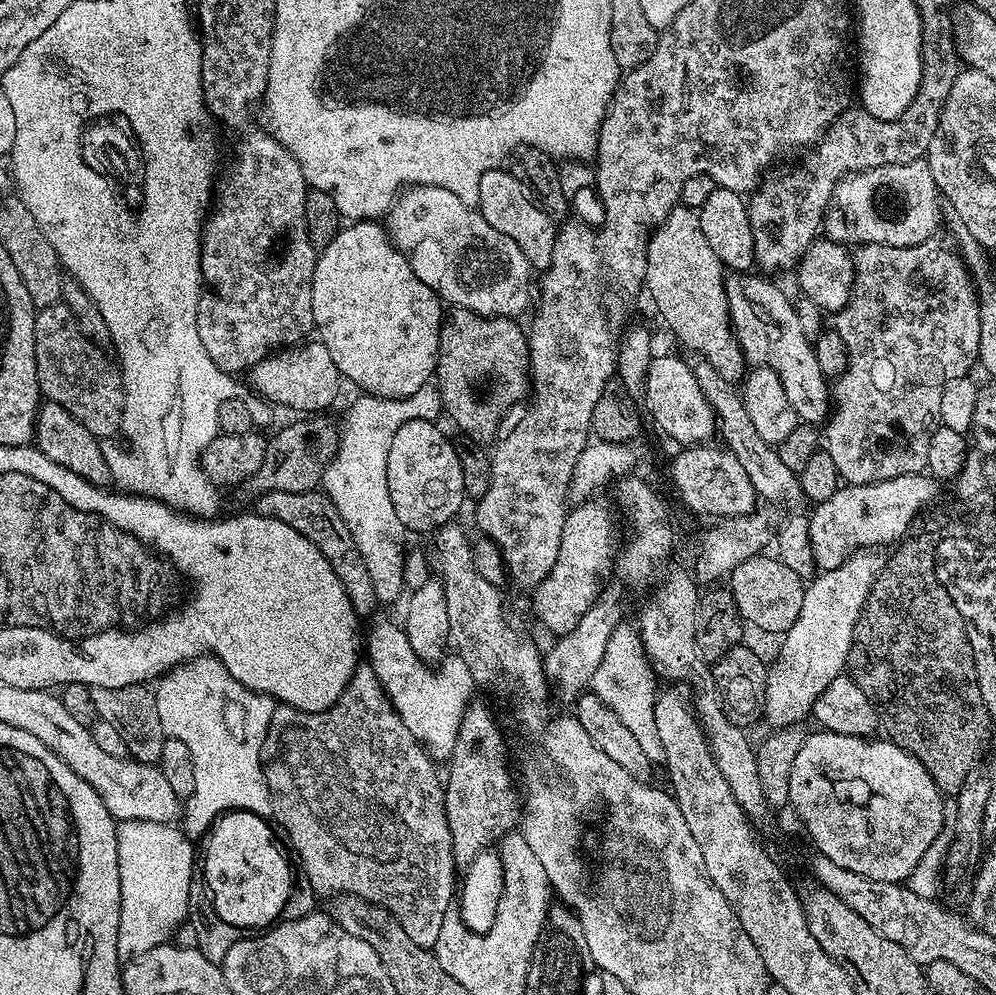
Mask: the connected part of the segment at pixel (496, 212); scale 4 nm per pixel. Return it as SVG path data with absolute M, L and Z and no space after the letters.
M503 167L491 168L489 172L482 174L478 211L486 218L486 222L490 222L490 226L499 228L526 257L534 258L543 252L543 257L548 258L554 250L557 225L533 200L525 187Z

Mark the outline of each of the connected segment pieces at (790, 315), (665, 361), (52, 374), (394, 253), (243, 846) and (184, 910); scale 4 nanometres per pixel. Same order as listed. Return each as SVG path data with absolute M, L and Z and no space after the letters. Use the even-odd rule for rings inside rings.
M741 273L738 290L729 291L729 317L734 325L736 339L743 351L745 363L751 367L769 366L778 374L790 406L797 417L807 425L818 426L829 419L830 382L820 356L814 352L804 324L785 292L763 275ZM763 302L768 307L768 321L756 316L756 304Z
M653 355L645 379L643 399L648 399L648 408L656 424L680 446L700 446L718 432L718 419L713 404L703 393L691 363L676 356Z
M63 302L51 304L37 311L36 321L34 322L34 342L36 343L36 365L38 366L38 382L40 383L41 393L43 393L51 403L62 406L71 416L78 418L78 422L82 422L82 426L86 426L86 430L90 430L90 434L94 434L98 438L115 437L117 433L120 432L120 423L124 420L124 382L121 373L113 361L112 364L108 361L107 354L100 349L103 347L101 347L99 343L93 342L81 332L80 326L76 322L76 315L68 309L67 304Z
M361 220L359 222L349 223L341 227L340 233L330 242L330 246L319 249L314 266L314 278L312 279L312 309L314 310L314 328L320 336L319 343L330 350L330 358L334 358L334 366L338 366L341 377L352 384L360 387L361 393L369 396L385 396L391 400L401 400L410 394L417 392L423 384L429 383L433 379L436 370L436 357L440 354L440 325L442 323L442 301L437 296L435 290L426 286L414 274L412 261L405 253L401 252L395 244L392 243L389 233L383 227L379 228L379 223L370 220Z
M232 809L221 813L209 831L204 860L205 887L217 915L241 930L262 930L273 925L292 890L288 858L265 817Z
M121 820L116 825L118 834L118 874L122 886L120 921L118 922L118 954L127 962L154 950L154 946L169 943L180 923L188 915L188 899L194 887L192 881L192 844L184 835L183 827L175 823L163 824L149 820Z

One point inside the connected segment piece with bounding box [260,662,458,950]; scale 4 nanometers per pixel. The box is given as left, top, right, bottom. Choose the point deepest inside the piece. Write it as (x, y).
(363, 805)

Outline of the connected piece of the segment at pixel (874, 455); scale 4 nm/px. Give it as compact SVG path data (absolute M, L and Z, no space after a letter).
M935 239L923 240L920 244L910 246L890 246L889 244L861 244L852 252L852 261L856 267L856 287L852 289L853 300L860 300L860 324L868 328L868 376L872 376L872 384L880 384L884 380L884 388L892 388L892 392L884 392L888 400L896 400L896 404L884 404L880 408L880 436L832 436L831 444L826 446L830 458L834 458L834 466L838 470L841 481L849 484L873 484L883 480L893 480L899 476L915 476L927 469L926 453L930 447L930 434L941 427L940 411L942 410L942 390L944 384L954 378L962 378L973 370L972 360L980 354L980 307L978 294L974 289L974 280L967 264L964 263L959 251L947 248L944 244L936 244Z

